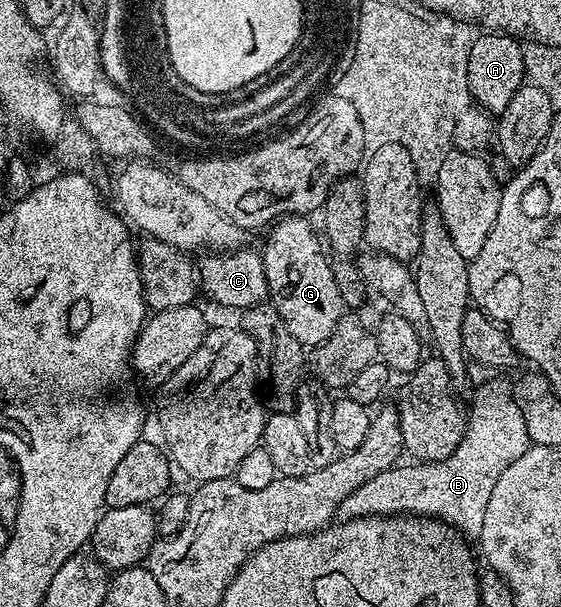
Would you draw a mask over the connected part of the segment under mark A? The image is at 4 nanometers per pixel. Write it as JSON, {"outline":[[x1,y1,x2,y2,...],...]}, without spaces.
{"outline":[[495,24,491,30,478,29,478,38,470,42,470,50,466,50,470,97,487,114,502,114,525,79,527,85,534,86,534,74,527,78,530,62,526,62,526,50,530,50,530,38,511,36,511,25,508,24,503,27,502,24]]}

